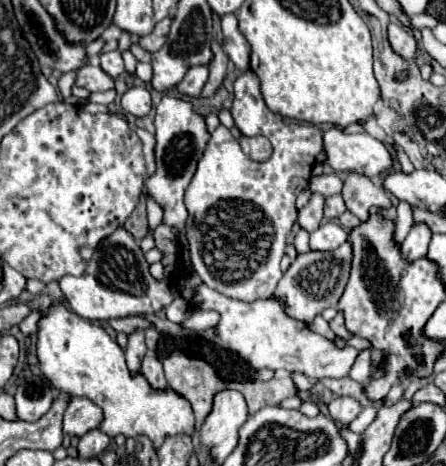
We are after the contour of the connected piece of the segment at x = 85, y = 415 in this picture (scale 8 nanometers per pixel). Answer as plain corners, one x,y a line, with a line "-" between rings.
70,397
64,411
64,433
82,437
102,421
102,409
86,397

